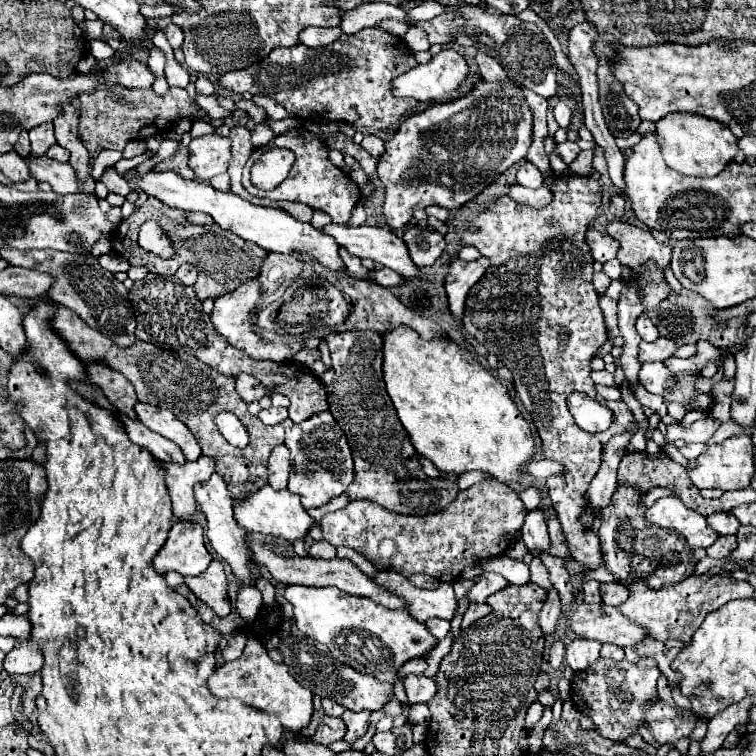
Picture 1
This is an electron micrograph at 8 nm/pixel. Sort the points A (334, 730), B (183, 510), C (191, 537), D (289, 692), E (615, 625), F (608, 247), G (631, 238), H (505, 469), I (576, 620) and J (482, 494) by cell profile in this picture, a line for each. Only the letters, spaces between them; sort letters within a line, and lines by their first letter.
A
B
C
D
E I
F
G
H
J

